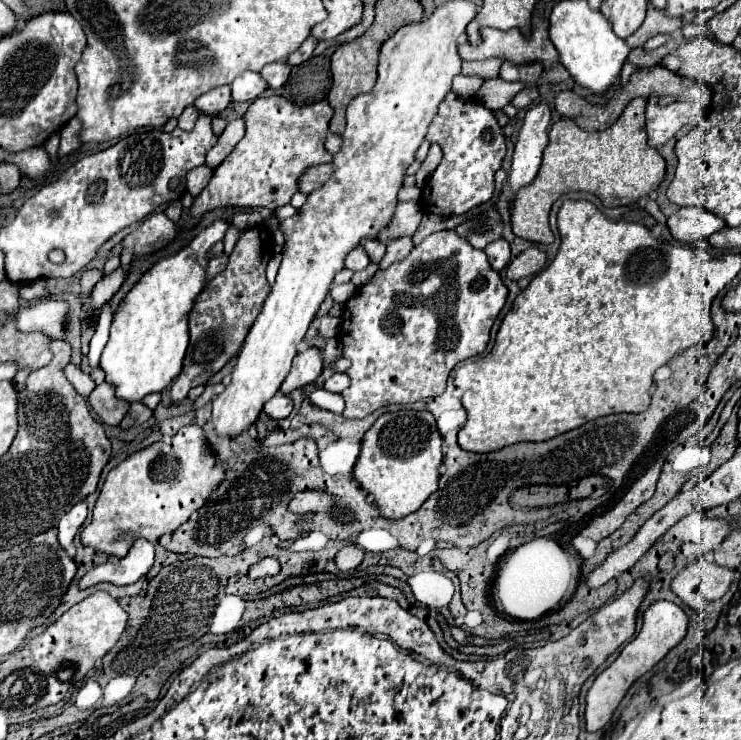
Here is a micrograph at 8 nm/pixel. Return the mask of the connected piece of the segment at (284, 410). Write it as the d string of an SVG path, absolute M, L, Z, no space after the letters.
M277 392L277 394L263 406L263 410L265 410L271 418L275 418L275 420L289 418L289 414L291 414L291 410L293 410L293 400L291 400L287 394Z

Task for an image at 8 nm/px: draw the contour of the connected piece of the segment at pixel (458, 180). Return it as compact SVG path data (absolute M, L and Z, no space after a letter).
M449 92L431 122L425 140L431 144L441 142L443 160L419 198L423 212L437 216L461 216L471 208L485 204L493 196L495 172L501 168L507 152L505 136L493 110L485 108L475 98L463 98Z

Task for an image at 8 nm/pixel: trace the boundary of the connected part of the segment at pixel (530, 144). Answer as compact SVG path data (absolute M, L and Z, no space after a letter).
M545 102L535 104L519 130L519 140L513 152L513 170L509 174L509 188L511 194L517 194L521 186L527 186L535 180L541 164L543 150L547 146L547 126L551 120L551 110Z

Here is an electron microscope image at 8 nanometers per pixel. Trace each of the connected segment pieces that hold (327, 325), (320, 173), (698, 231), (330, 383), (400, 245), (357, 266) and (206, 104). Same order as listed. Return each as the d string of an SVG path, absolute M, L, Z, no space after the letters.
M325 314L325 316L321 316L321 324L319 324L317 332L323 334L323 338L335 338L337 328L339 328L339 318Z
M321 164L317 168L311 168L303 178L301 178L301 192L309 194L317 188L321 188L321 184L325 184L325 180L329 180L329 176L333 174L333 164Z
M695 206L679 208L673 216L669 216L667 224L673 238L685 244L691 244L699 238L707 238L725 226L725 222L719 216L711 214L705 208L695 208Z
M333 374L329 380L325 380L325 390L329 392L343 392L351 384L347 374Z
M409 236L397 238L397 240L389 240L389 242L387 242L387 252L385 252L383 260L379 262L379 268L383 270L383 268L389 268L393 262L403 260L403 258L409 254L411 248L413 248L413 242L411 242Z
M363 246L353 248L353 252L349 252L349 256L345 258L345 268L353 270L353 272L367 268L367 264L369 264L369 256L367 256L367 252L365 252Z
M219 86L213 88L211 92L199 96L195 100L195 108L207 116L217 116L219 112L223 112L231 102L231 88L229 86Z

